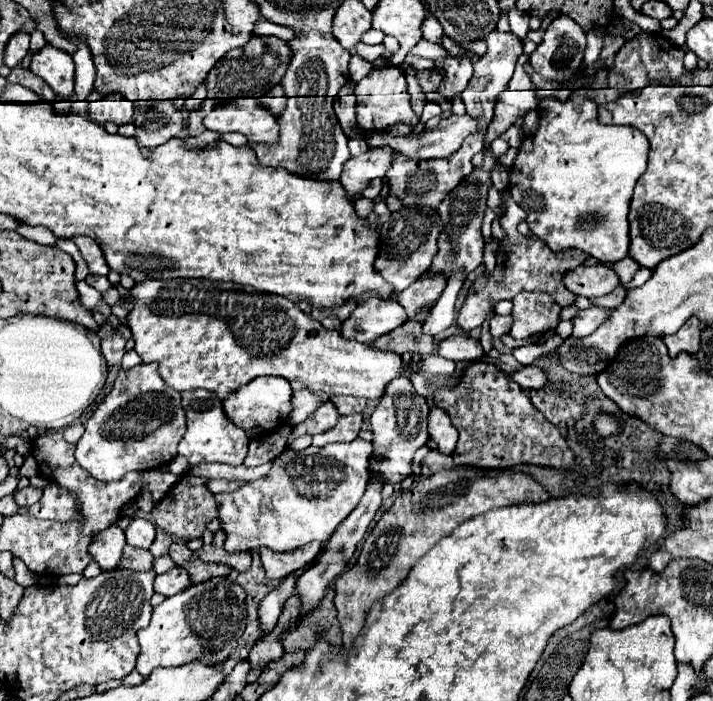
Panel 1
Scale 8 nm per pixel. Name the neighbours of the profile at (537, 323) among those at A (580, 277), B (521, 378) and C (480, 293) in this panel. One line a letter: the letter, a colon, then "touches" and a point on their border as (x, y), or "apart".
A: apart
B: apart
C: touches (540, 291)

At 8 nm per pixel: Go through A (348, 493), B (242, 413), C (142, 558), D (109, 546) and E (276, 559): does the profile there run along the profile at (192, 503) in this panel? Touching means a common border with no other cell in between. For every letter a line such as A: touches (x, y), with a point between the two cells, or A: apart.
A: touches (216, 505)
B: apart
C: apart
D: apart
E: apart

